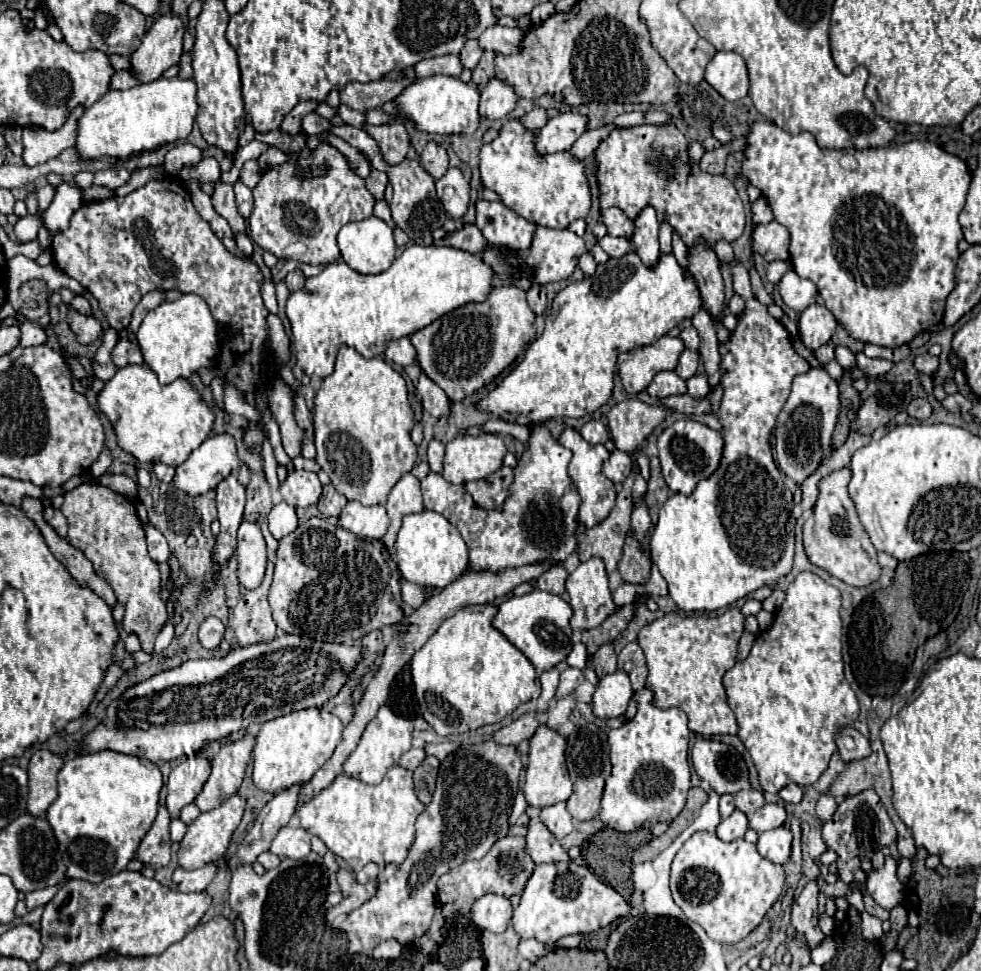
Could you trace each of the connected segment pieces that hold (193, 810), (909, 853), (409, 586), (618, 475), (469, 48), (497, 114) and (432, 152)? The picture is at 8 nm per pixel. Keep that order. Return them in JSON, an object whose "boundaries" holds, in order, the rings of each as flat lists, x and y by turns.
{"boundaries":[[[190,803,190,805,186,805,186,807,180,809,180,821,184,825,190,825,198,815,200,815,200,809,194,803]],[[904,837,904,839,896,839,896,841,898,841,898,853,900,853,900,857,912,859,914,853,916,853,916,847,914,847,912,837]],[[402,579,402,601,404,601,408,607,418,609,418,607,426,601,426,591,424,591,420,585]],[[612,451,610,457,604,461,604,475,612,481,612,483,622,483,632,471,632,455,624,453,624,451]],[[478,39,466,41,466,45,464,45,462,51,460,51,462,65,464,65,466,69,474,69,474,67,478,65,478,61,480,61,480,55,482,55,482,49,480,49,480,45,478,45]],[[498,77,490,79,480,95,480,113,486,119,504,119,510,111,514,111,518,103,518,95,514,87]],[[428,143,420,155,420,165,426,169,426,173,430,173,434,179,440,179,446,175,448,171,448,155,446,149,436,145,436,143]]]}

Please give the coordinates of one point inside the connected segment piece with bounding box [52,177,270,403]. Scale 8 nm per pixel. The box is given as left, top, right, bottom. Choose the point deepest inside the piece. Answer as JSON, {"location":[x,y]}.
{"location":[119,249]}

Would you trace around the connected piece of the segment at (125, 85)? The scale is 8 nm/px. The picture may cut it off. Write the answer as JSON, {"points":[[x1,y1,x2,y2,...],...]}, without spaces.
{"points":[[118,71,112,81,110,81,110,87,114,89,130,89,130,87,136,87,140,81,138,77,134,77,134,71]]}

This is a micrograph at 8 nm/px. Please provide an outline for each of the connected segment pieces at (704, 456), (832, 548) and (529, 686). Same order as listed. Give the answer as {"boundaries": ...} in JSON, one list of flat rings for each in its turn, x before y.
{"boundaries":[[[680,419,680,421,672,423,670,427,666,427,658,435,658,451,660,451,658,457,660,457,660,465,662,465,662,475,668,483,668,487,674,493,690,495,696,489,698,481,714,475,714,471,718,469,720,459,722,459,722,449,724,449,724,435,698,421]],[[850,469,832,471,818,483,818,501,814,505,814,513,810,519,806,519,802,529,804,549,808,555,808,561,812,565,818,565,820,569,828,571,832,577,854,585,854,587,866,587,880,579,882,567,878,563,878,551,874,549,864,525,858,519,856,507,846,491,850,481]],[[472,605,460,609,438,627,438,631,426,641,420,651,414,653,410,661,414,693,420,705,420,713,438,735,466,733,470,729,496,723,508,713,512,713,520,703,540,695,540,683,536,681,534,665,500,631,492,627,494,613,496,607,492,605]]]}

